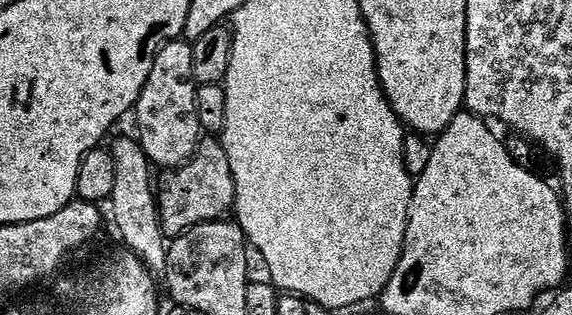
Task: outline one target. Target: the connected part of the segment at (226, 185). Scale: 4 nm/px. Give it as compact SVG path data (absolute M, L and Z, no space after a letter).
M204 138L190 161L164 175L167 176L163 184L160 182L157 187L159 220L164 235L178 237L199 223L211 223L232 214L235 206L233 169L229 165L229 153L225 153L218 138Z

